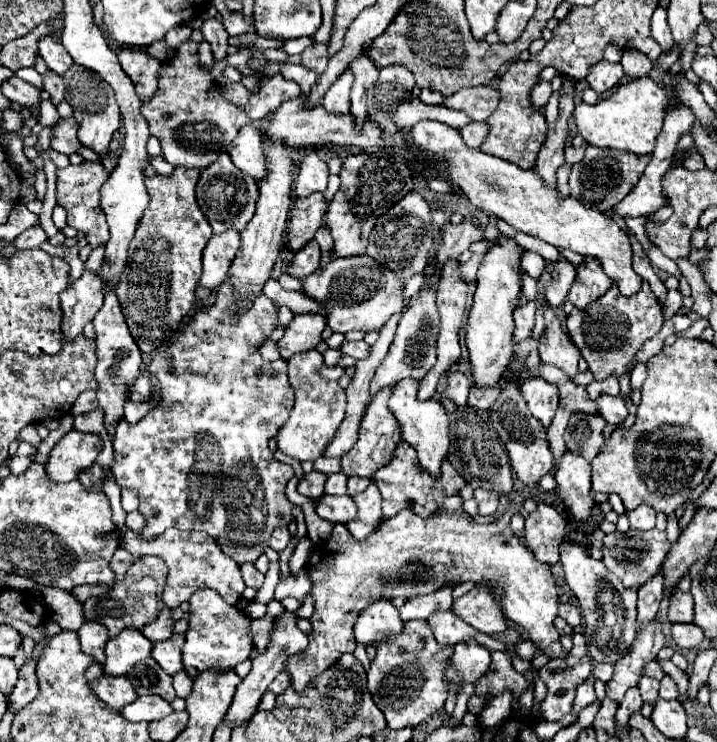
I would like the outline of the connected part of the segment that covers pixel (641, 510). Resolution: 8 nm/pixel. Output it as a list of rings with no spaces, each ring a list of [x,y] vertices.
[[[645,504],[627,512],[627,518],[629,518],[633,530],[651,530],[651,528],[655,528],[655,510],[645,506]]]

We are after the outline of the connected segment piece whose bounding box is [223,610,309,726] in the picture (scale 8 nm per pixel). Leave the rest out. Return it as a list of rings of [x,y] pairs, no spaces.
[[[281,612],[277,616],[277,630],[271,634],[271,642],[269,642],[269,648],[265,650],[265,654],[261,656],[255,656],[253,658],[253,668],[251,672],[241,680],[241,684],[237,686],[237,692],[233,696],[233,702],[227,710],[227,714],[223,716],[223,724],[231,724],[231,726],[243,726],[251,720],[251,716],[257,712],[257,704],[261,700],[261,696],[265,694],[265,690],[269,688],[269,684],[275,680],[275,676],[279,672],[285,670],[287,666],[287,660],[293,656],[293,654],[301,654],[305,648],[307,648],[309,640],[307,636],[297,628],[297,618],[293,612]]]

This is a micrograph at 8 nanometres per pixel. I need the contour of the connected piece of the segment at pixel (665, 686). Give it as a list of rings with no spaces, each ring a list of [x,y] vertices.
[[[665,674],[665,678],[661,678],[659,698],[663,698],[663,700],[673,700],[673,698],[677,698],[677,696],[679,696],[679,694],[677,694],[677,686],[675,686],[675,682],[671,680],[669,674]]]

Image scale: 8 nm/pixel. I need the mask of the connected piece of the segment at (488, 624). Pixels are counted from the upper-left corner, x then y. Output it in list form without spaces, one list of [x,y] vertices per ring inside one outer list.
[[[475,586],[469,594],[455,598],[451,612],[459,616],[463,622],[473,626],[475,630],[483,634],[497,634],[503,632],[505,620],[499,602],[493,598],[491,588],[485,586]]]

